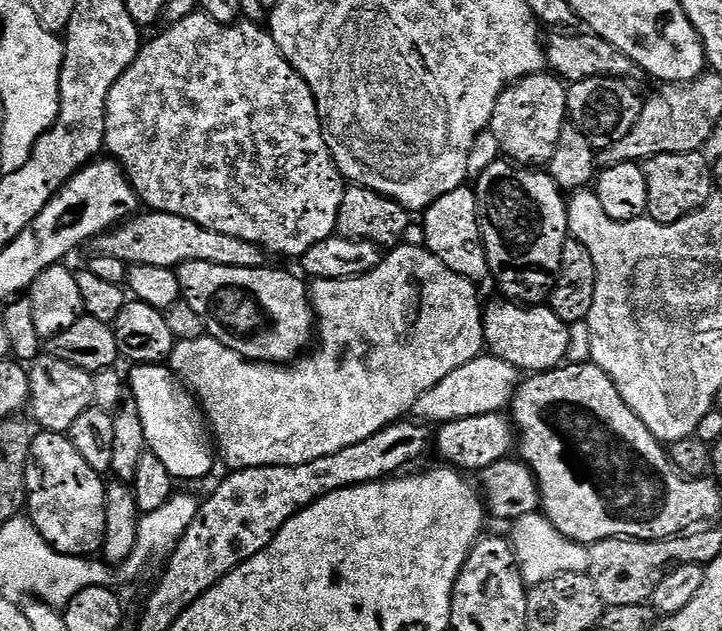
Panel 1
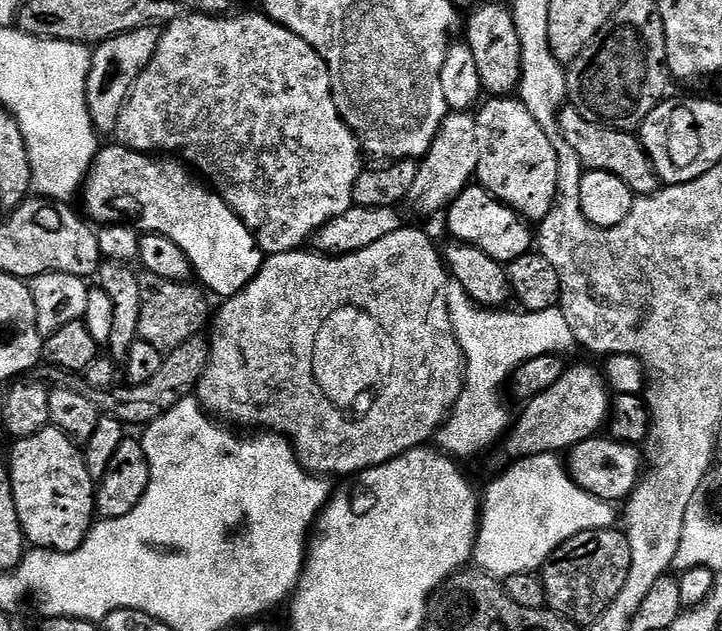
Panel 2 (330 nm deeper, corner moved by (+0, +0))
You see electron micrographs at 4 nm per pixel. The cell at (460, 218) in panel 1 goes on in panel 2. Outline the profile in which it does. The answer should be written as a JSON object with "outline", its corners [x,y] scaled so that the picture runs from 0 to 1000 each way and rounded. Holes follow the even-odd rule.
{"outline":[[[650,295],[620,325],[620,368],[627,382],[650,387],[684,409],[691,418],[704,420],[712,409],[723,409],[740,393],[740,368],[711,330],[677,307],[672,298]]]}

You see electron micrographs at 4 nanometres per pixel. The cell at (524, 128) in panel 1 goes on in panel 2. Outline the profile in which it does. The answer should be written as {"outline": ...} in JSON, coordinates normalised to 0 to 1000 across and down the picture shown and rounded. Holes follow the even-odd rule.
{"outline":[[[670,6],[655,11],[648,32],[645,68],[657,86],[657,105],[662,105],[665,138],[677,154],[704,155],[720,138],[723,111],[723,67],[717,67],[717,48],[708,17],[693,6]]]}

